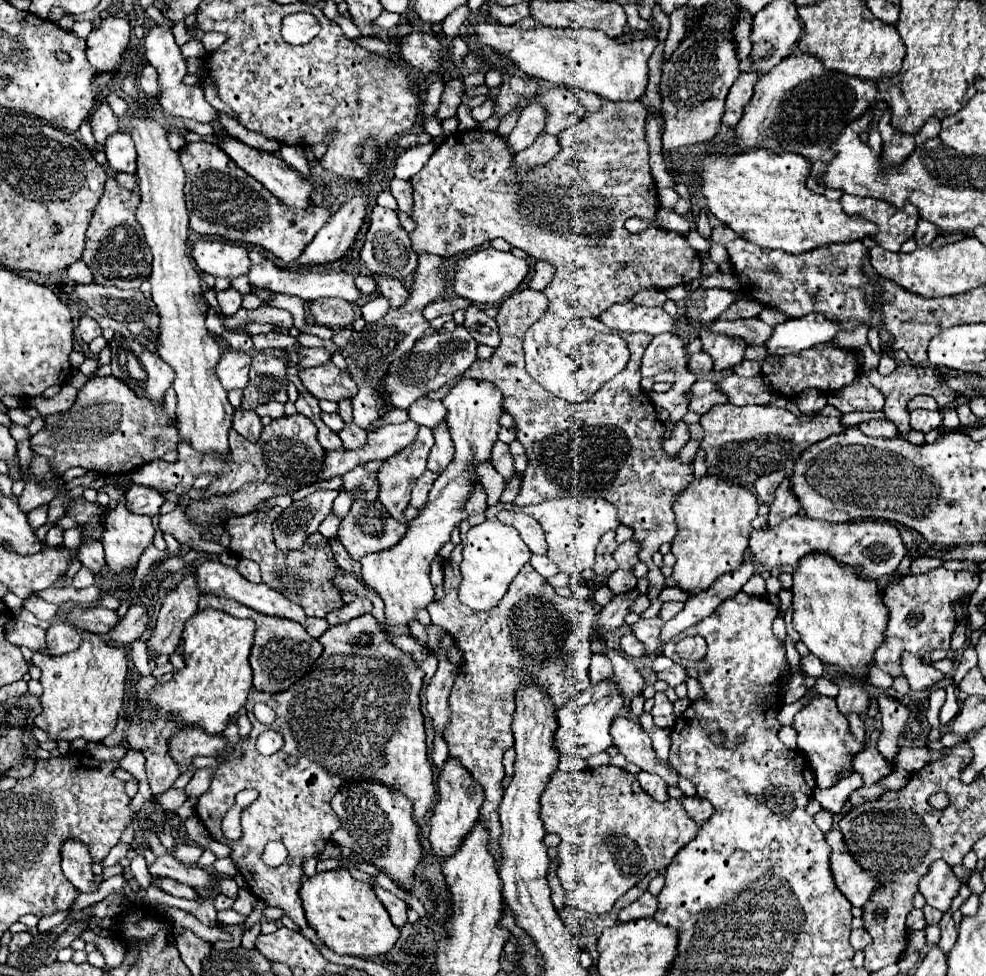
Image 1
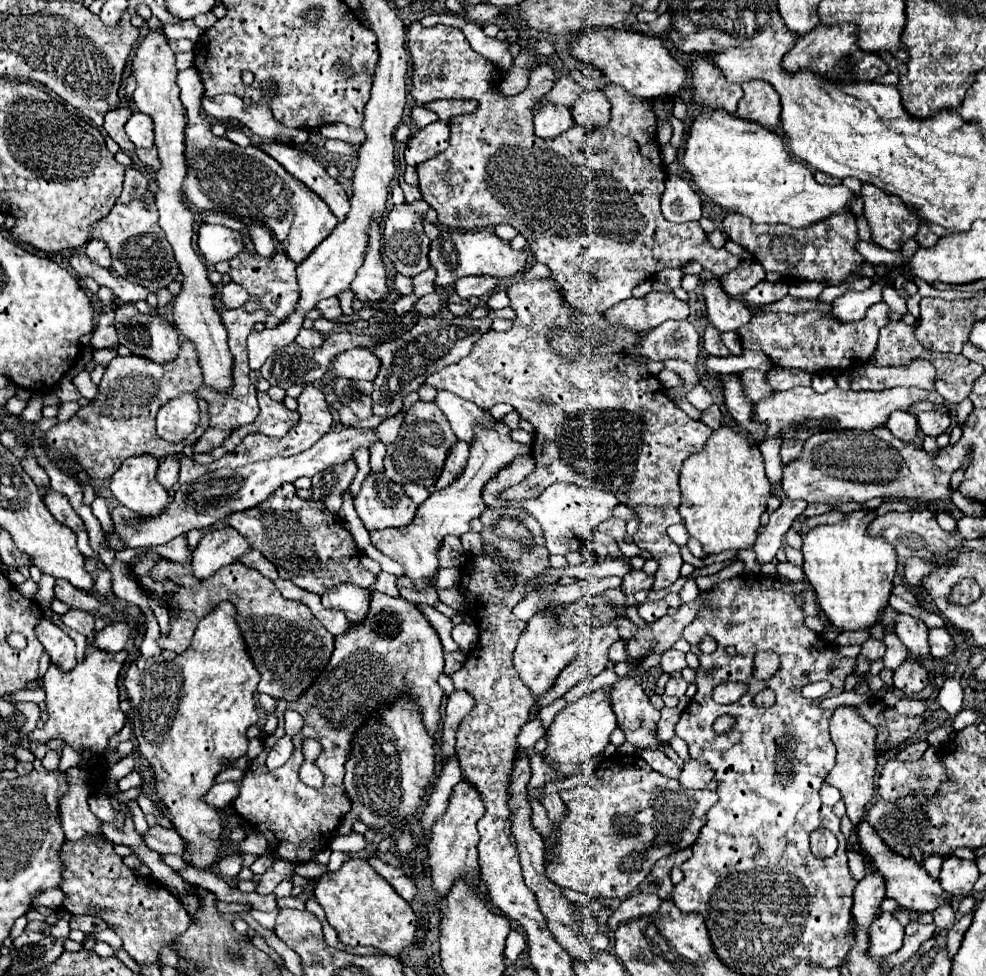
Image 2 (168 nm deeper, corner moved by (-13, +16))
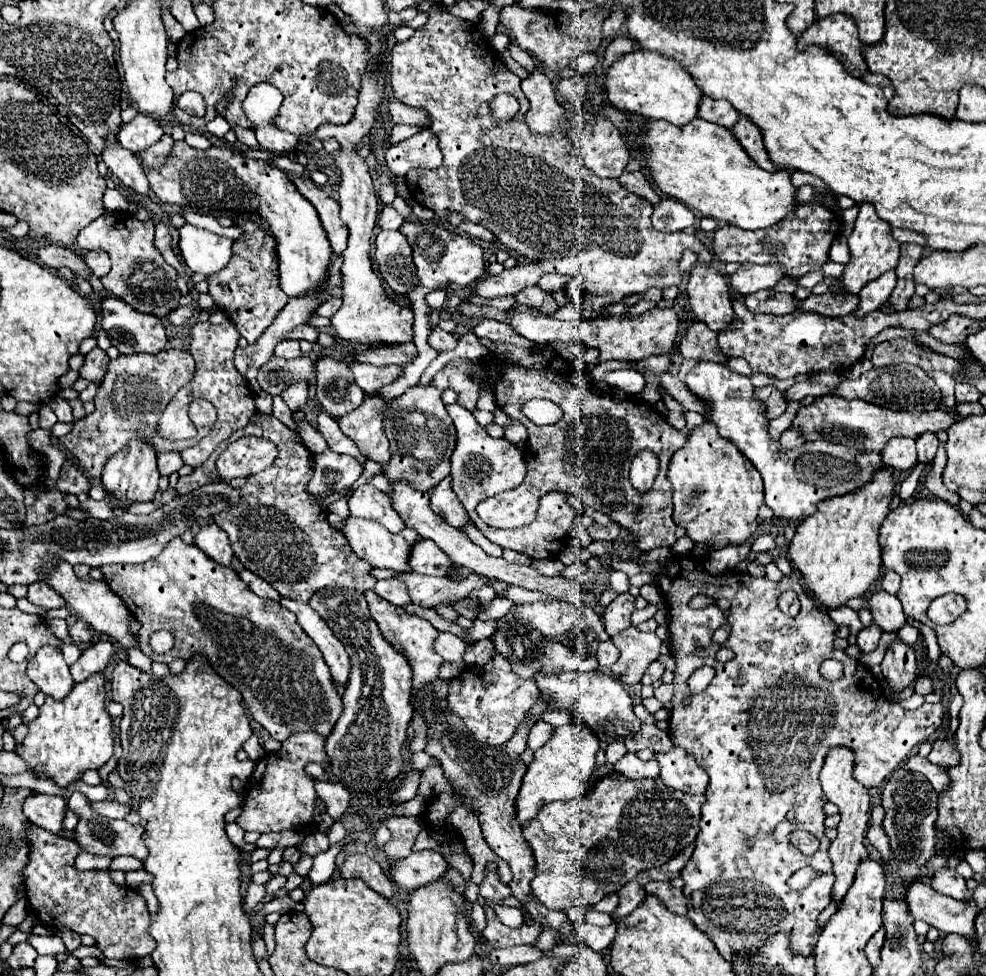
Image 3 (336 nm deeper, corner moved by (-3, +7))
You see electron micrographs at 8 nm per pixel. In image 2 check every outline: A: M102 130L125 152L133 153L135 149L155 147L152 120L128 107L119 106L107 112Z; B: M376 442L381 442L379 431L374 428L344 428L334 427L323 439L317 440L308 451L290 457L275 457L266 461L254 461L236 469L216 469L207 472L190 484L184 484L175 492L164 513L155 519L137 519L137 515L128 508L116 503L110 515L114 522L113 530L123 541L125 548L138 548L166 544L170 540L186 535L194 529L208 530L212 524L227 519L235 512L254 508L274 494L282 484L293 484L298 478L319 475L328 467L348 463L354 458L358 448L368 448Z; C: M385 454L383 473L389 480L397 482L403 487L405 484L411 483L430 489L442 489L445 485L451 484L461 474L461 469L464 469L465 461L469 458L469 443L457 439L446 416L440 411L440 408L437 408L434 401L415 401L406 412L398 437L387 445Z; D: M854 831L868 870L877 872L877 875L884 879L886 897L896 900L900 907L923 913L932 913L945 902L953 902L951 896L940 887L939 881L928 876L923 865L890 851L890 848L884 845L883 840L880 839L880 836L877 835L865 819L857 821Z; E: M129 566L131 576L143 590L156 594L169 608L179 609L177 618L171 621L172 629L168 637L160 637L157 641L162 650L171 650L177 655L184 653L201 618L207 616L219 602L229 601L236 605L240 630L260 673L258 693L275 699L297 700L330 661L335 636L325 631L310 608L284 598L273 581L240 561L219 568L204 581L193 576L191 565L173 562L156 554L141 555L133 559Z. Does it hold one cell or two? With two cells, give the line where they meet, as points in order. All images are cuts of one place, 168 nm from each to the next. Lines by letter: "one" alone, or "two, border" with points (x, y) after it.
A: two, border (133, 110), (124, 124), (124, 130), (135, 148)
B: one
C: two, border (457, 439), (448, 449), (440, 473), (432, 488)
D: one
E: one

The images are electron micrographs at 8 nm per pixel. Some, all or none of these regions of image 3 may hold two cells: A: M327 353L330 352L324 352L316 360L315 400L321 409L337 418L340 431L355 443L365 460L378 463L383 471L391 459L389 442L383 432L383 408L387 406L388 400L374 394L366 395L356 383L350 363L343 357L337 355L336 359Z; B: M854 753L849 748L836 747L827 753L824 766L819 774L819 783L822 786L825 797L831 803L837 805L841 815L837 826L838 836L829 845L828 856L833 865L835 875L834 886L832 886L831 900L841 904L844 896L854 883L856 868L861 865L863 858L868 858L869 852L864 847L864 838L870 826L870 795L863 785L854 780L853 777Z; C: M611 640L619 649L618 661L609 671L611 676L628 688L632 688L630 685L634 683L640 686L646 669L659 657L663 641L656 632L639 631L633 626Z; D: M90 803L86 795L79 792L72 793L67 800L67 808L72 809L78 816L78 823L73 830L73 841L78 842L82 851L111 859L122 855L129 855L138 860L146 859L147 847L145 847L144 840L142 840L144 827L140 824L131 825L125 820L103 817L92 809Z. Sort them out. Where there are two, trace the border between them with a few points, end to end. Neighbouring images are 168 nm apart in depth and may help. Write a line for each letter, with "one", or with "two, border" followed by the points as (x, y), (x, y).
A: two, border (366, 395), (356, 408), (337, 418)
B: one
C: one
D: one

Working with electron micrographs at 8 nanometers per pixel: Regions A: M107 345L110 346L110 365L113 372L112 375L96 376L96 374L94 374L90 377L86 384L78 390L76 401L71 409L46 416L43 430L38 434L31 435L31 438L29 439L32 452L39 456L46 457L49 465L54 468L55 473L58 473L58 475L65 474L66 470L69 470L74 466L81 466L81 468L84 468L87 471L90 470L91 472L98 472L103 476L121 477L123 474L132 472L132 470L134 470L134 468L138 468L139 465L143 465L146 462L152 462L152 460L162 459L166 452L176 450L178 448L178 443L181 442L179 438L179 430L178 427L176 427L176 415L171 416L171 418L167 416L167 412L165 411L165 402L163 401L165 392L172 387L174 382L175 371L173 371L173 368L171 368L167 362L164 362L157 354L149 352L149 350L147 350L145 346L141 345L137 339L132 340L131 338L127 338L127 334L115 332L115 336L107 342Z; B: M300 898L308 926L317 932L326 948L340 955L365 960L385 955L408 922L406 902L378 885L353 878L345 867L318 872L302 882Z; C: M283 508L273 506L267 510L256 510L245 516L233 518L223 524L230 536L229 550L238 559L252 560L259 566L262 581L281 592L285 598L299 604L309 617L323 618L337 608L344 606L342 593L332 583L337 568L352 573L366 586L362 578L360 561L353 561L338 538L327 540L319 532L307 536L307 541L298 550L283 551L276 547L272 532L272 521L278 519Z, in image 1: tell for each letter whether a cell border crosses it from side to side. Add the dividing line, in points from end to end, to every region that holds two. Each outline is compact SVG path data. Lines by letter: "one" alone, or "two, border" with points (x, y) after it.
A: two, border (112, 375), (114, 374), (118, 377), (140, 398), (148, 398), (153, 402), (162, 401)
B: two, border (373, 884), (374, 895), (386, 910), (391, 922), (399, 929)
C: two, border (330, 540), (329, 544), (338, 567)

